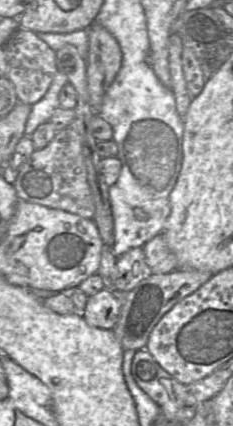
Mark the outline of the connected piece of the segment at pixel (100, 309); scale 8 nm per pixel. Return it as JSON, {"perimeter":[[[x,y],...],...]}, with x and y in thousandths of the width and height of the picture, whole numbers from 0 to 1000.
{"perimeter":[[[442,676],[378,695],[348,737],[391,768],[481,772],[506,751],[515,723],[519,692]]]}

